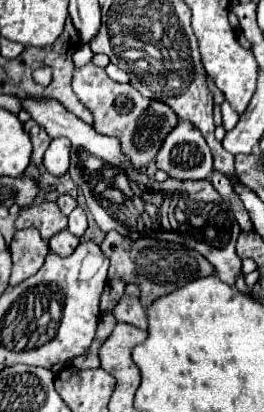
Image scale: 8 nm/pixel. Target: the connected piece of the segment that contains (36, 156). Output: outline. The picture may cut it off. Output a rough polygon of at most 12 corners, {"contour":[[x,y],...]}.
{"contour":[[37,122],[25,130],[33,142],[33,164],[41,164],[51,138]]}

